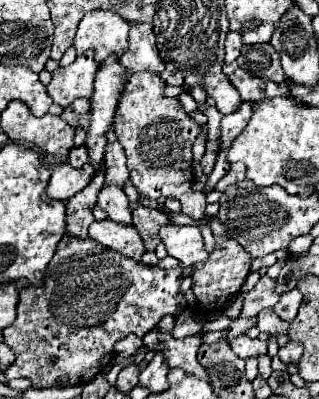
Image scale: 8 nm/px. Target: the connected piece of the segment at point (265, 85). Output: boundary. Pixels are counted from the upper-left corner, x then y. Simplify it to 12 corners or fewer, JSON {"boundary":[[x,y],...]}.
{"boundary":[[235,62],[223,74],[241,94],[241,100],[257,102],[273,96],[289,96],[287,86],[261,80]]}

